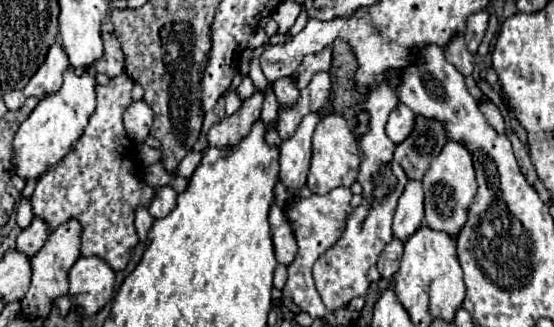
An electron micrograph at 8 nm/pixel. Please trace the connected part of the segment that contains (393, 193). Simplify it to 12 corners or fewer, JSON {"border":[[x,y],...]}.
{"border":[[381,83],[355,111],[363,203],[313,265],[329,311],[367,293],[367,271],[393,239],[409,181],[385,135],[397,107]]}

